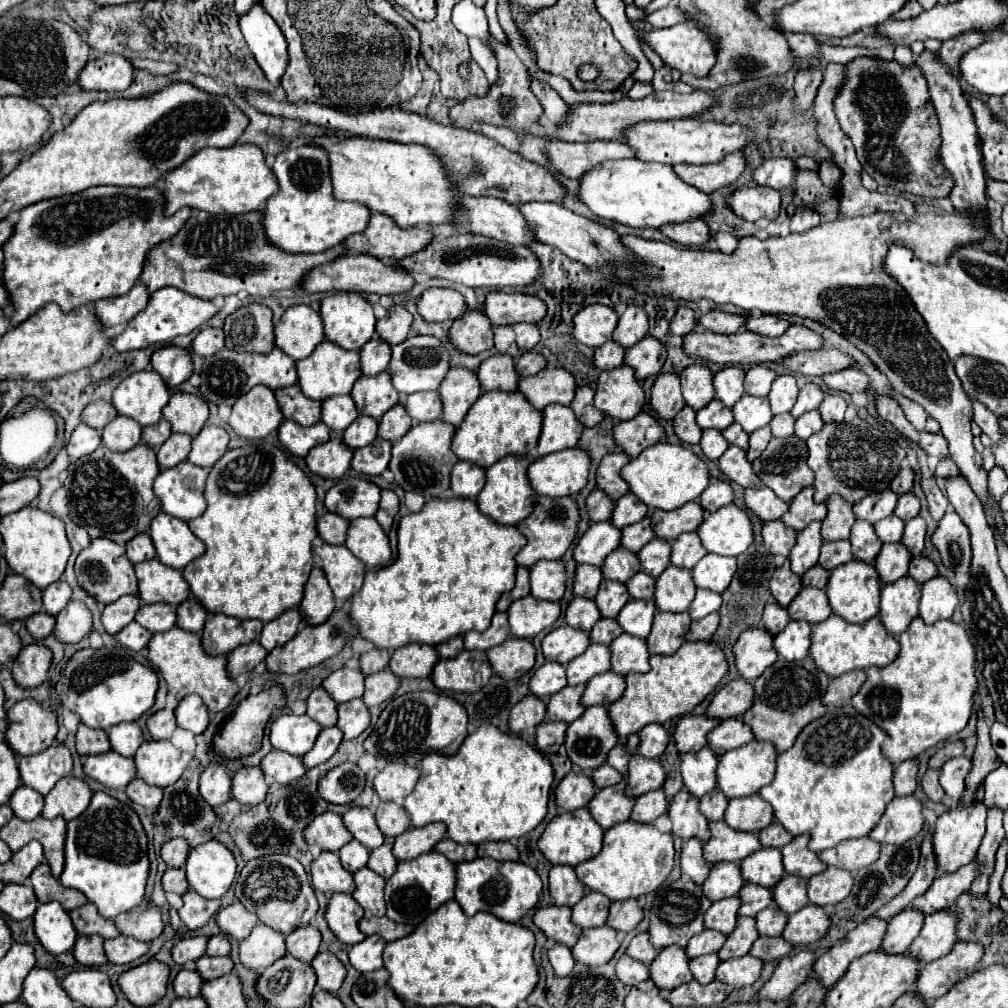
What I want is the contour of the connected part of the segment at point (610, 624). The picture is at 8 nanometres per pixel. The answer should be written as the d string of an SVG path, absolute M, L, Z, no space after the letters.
M601 618L589 632L591 644L611 644L611 640L615 640L619 634L621 634L619 624L615 624L615 620L607 620L607 618Z

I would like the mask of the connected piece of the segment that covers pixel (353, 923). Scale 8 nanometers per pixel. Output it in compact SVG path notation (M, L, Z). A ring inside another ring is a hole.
M333 894L327 902L325 920L329 924L329 930L347 946L353 946L361 940L365 940L363 932L359 932L357 922L363 918L363 908L355 904L351 894Z

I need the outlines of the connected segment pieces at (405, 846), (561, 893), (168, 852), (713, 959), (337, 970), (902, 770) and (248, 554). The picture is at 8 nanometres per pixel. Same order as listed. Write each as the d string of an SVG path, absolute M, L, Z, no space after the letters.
M427 824L423 828L409 828L393 842L393 854L397 860L411 860L417 858L445 838L443 824Z
M553 866L549 872L549 894L557 906L575 906L585 894L583 884L579 884L575 870L567 866Z
M175 838L163 844L161 848L161 858L165 860L167 866L171 868L181 868L185 864L185 858L189 854L189 844L183 838Z
M707 954L707 956L693 958L693 960L689 962L689 966L691 966L691 974L693 974L693 980L697 980L699 984L709 984L709 982L713 982L717 964L719 964L717 954Z
M319 952L311 962L315 974L317 974L317 986L327 992L337 992L345 978L343 964L329 952Z
M905 760L893 768L895 796L909 796L917 788L917 760Z
M265 440L249 442L243 448L225 452L215 462L207 476L205 500L205 514L189 522L191 532L203 540L205 552L183 570L183 578L201 606L209 614L225 614L239 620L257 618L261 622L271 622L281 612L295 608L303 598L303 588L311 574L311 542L317 536L315 488L307 474L297 468L281 448Z

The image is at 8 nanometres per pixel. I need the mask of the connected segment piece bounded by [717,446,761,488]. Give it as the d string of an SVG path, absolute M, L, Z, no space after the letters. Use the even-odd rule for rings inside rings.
M729 446L725 450L725 454L717 460L719 464L719 472L725 474L729 480L741 484L743 488L759 488L761 482L759 478L753 474L751 464L745 458L745 452L737 446Z

